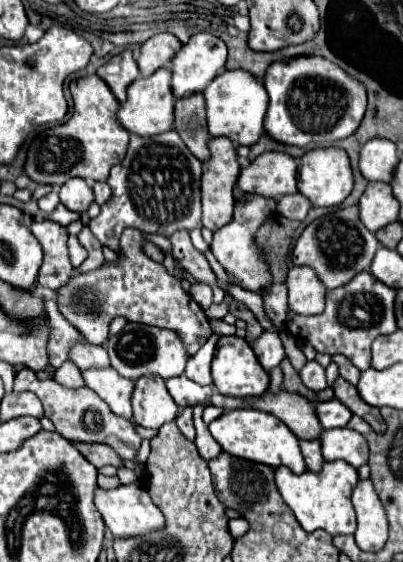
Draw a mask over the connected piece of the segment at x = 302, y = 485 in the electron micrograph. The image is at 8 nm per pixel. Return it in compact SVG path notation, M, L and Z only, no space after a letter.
M327 461L319 473L305 471L301 475L295 475L287 467L279 467L275 471L275 485L279 495L307 533L313 533L317 529L323 529L331 535L355 533L355 509L351 505L351 491L357 481L357 469L349 467L345 461Z

